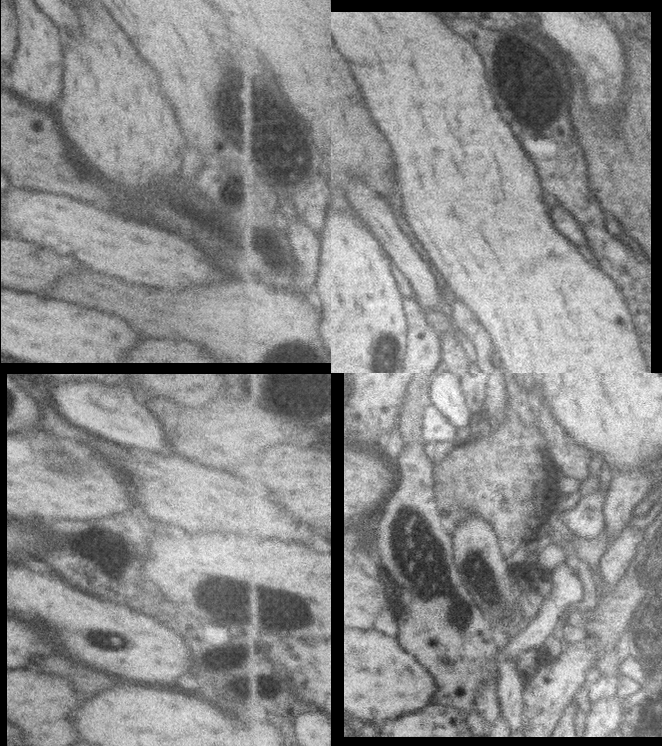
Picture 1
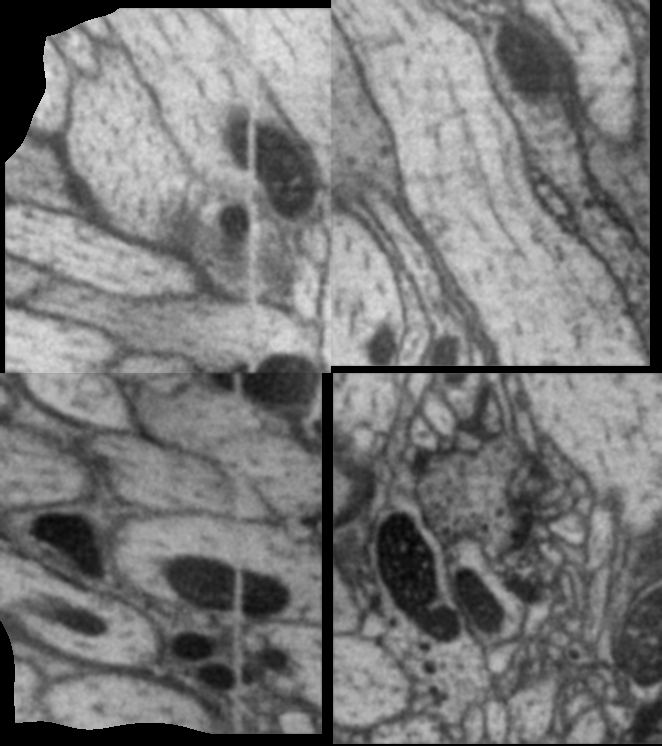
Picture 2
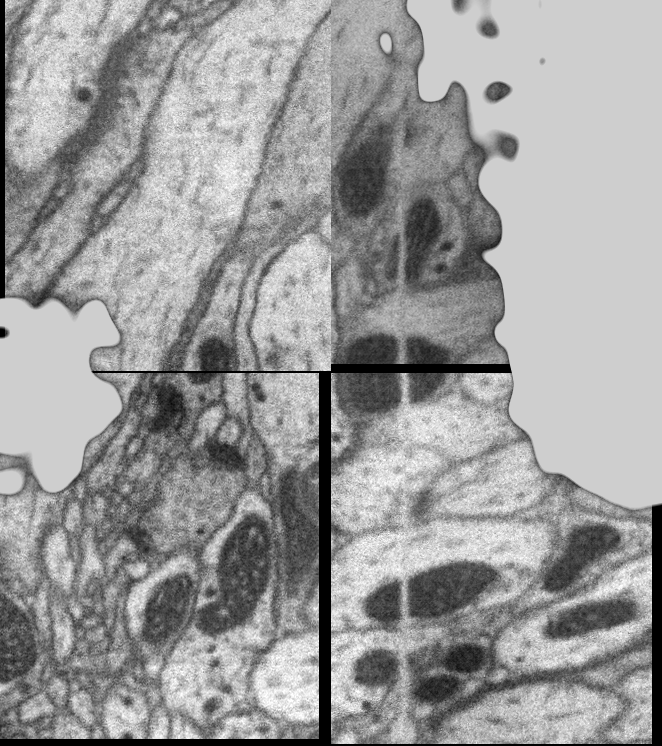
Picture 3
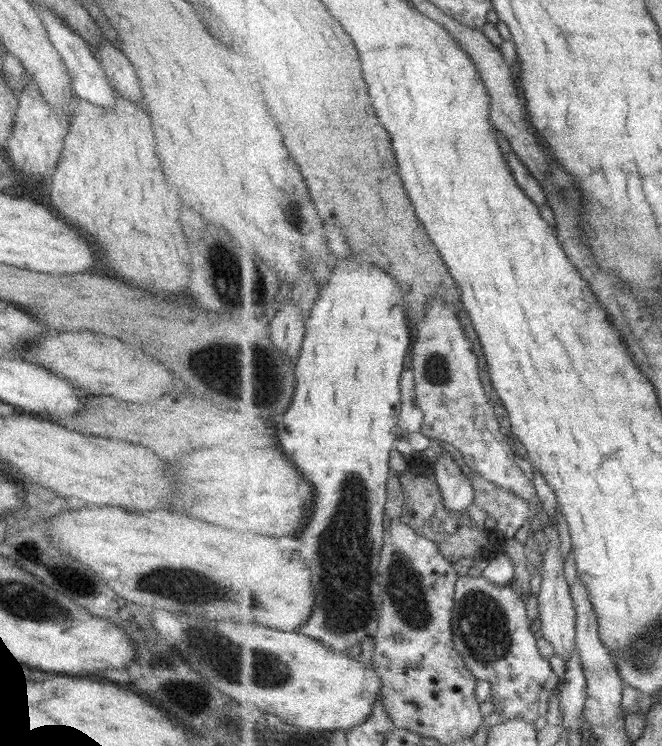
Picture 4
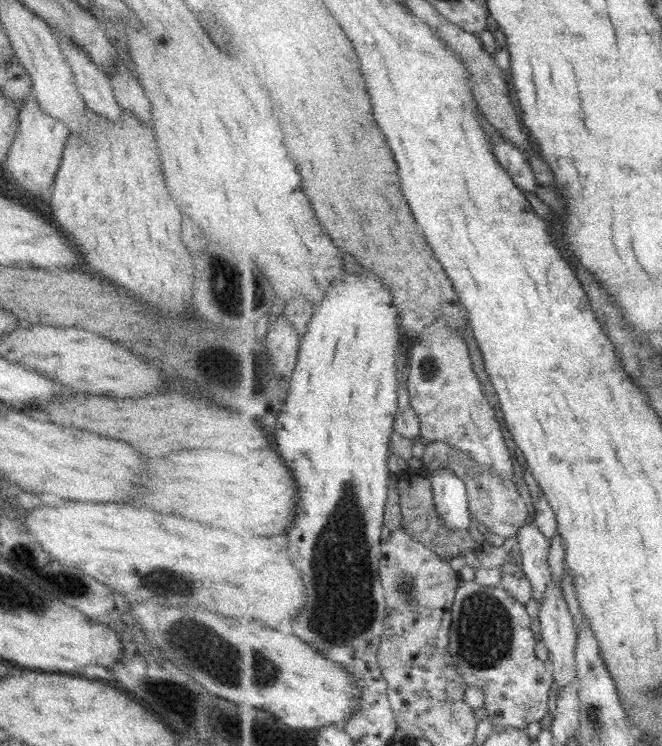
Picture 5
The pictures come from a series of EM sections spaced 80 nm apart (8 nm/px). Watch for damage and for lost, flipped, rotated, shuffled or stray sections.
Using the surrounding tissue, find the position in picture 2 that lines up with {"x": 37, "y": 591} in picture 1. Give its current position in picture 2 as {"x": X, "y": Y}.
{"x": 22, "y": 578}

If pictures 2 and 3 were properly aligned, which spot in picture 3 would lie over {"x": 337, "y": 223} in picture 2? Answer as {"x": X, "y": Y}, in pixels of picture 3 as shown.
{"x": 316, "y": 228}

